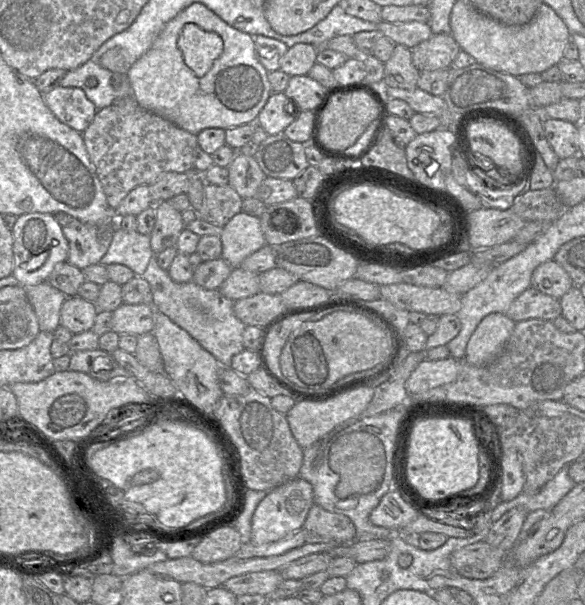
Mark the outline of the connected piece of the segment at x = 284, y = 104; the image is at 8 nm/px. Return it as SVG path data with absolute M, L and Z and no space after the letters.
M274 92L260 111L256 122L268 135L276 135L283 133L301 112L297 103L288 98L284 92Z

